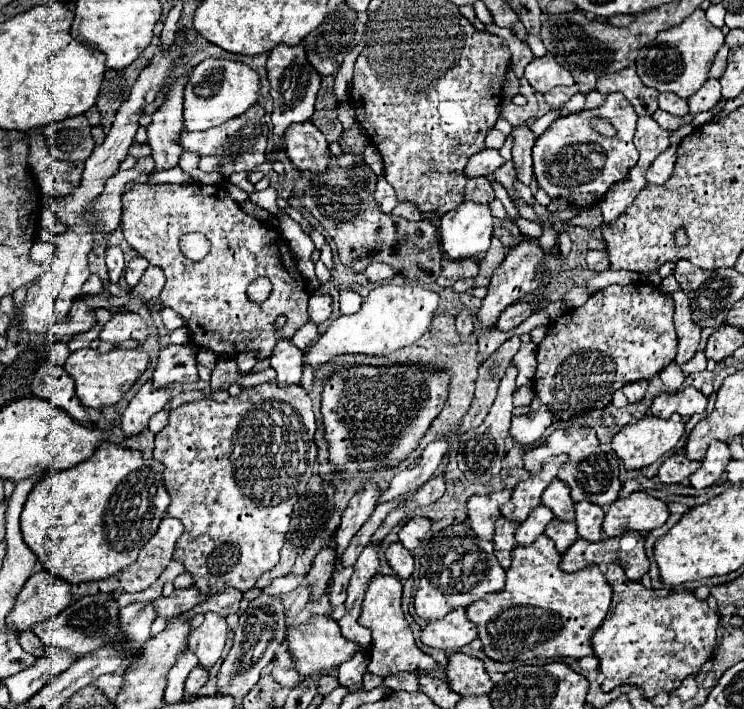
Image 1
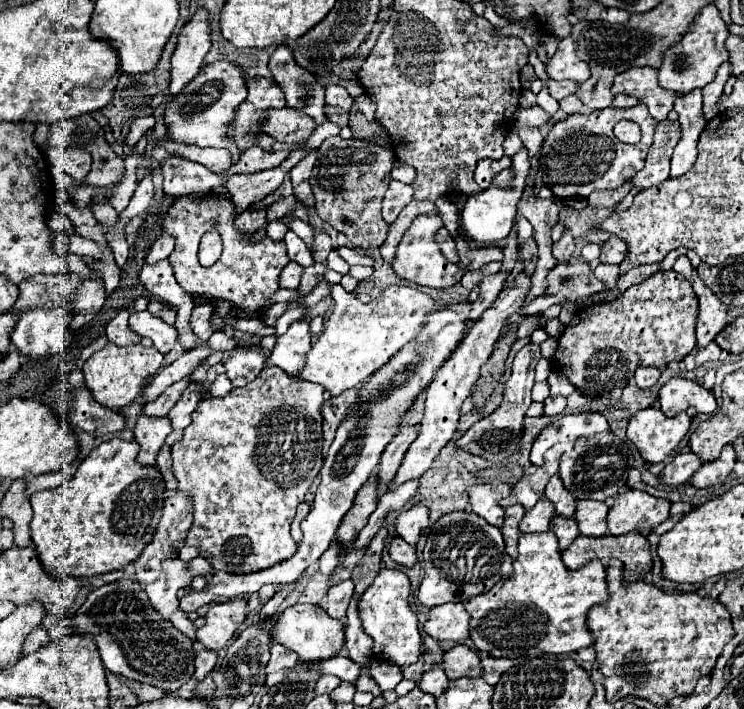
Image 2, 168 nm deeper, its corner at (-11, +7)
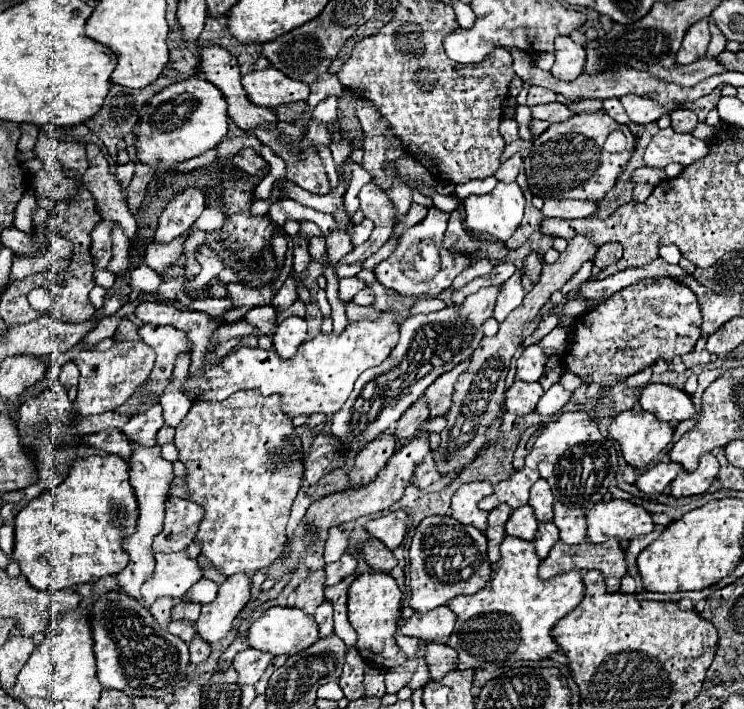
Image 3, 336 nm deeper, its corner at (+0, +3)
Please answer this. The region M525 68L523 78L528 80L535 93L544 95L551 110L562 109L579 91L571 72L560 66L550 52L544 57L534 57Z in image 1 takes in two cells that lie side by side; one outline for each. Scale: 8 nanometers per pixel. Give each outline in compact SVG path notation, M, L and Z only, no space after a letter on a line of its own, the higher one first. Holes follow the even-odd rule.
M550 52L544 57L533 58L525 67L526 78L535 93L545 94L556 86L572 86L575 83L571 72L560 66Z
M575 83L572 86L556 86L544 94L544 100L548 103L551 110L559 110L562 109L578 91L579 88L577 88Z

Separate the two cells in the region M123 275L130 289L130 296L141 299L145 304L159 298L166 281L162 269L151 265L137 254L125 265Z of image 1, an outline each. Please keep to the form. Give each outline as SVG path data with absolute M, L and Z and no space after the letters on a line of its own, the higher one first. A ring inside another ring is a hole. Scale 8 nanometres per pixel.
M137 255L135 258L132 258L130 262L128 262L127 266L125 265L125 271L123 271L123 275L126 283L129 288L135 288L136 285L140 283L140 278L143 275L143 272L147 268L149 268L151 264L148 260L145 260L143 256Z
M151 265L143 272L140 283L130 289L130 296L141 299L145 304L159 298L165 285L166 278L162 269Z

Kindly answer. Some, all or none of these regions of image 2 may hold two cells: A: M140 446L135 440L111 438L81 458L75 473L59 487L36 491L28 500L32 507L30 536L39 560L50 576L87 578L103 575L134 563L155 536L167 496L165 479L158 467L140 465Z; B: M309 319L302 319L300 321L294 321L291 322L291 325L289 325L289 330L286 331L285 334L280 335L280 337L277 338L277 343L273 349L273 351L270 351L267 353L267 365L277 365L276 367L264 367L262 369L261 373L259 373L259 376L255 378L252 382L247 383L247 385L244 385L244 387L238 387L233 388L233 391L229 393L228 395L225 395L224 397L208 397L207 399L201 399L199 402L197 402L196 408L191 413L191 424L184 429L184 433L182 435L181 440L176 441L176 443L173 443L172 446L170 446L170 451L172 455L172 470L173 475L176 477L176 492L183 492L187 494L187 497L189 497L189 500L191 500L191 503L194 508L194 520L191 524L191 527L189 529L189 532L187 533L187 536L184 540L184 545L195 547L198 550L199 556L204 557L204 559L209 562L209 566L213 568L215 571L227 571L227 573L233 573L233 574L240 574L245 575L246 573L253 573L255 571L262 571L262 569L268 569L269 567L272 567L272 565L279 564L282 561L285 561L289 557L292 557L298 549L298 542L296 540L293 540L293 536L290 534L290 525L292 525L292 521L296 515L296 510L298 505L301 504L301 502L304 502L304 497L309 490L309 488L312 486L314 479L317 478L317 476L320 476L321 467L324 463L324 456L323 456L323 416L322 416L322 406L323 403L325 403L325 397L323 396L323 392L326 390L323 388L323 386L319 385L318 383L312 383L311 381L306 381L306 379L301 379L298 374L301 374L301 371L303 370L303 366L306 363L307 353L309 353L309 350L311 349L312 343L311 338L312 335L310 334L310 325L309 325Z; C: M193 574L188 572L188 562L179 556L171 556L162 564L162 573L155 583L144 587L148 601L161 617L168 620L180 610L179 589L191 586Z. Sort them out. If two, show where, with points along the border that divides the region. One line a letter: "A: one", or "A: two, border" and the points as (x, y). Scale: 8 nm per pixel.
A: one
B: two, border (276, 366), (292, 376), (297, 376)
C: one

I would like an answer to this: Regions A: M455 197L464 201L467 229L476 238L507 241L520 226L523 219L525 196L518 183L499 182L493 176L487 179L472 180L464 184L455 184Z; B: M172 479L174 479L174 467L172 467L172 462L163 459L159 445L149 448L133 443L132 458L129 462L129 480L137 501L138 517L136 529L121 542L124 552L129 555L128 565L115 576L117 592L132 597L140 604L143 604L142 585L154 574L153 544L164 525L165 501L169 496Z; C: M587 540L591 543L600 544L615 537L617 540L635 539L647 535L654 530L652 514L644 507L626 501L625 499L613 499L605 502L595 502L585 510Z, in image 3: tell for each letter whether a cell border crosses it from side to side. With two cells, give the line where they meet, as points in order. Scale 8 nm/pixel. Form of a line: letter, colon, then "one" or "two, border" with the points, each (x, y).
A: two, border (499, 182), (488, 192), (481, 195), (470, 195), (463, 200)
B: one
C: one

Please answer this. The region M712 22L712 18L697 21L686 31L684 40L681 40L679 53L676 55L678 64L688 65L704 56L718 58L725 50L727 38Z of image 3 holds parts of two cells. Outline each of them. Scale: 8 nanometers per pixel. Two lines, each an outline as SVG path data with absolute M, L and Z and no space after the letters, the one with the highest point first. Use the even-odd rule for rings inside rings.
M708 18L708 20L710 22L709 31L711 33L711 41L708 45L705 57L718 58L720 53L725 50L724 47L726 46L727 38L722 34L722 31L717 28L717 25L712 23L712 18Z
M703 19L686 31L684 40L681 40L679 53L676 55L676 62L681 65L688 65L704 57L711 41L709 31L709 20Z

